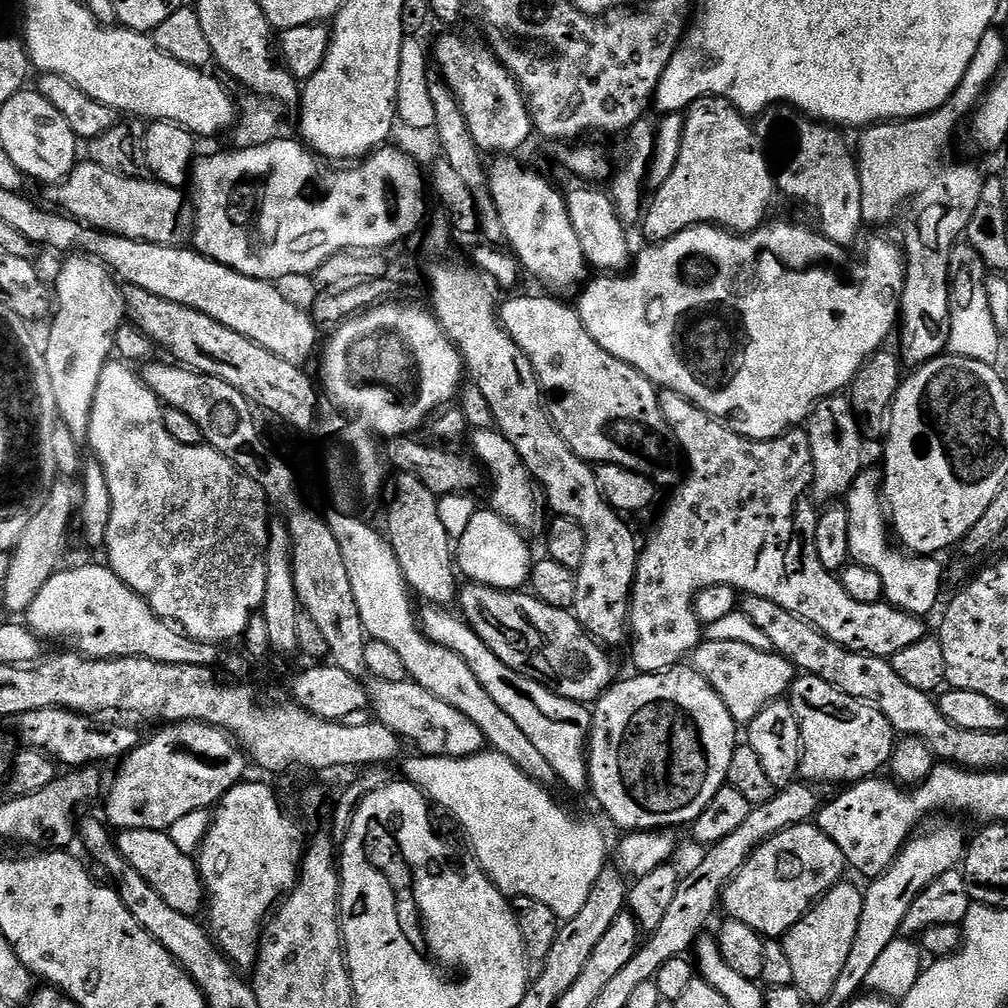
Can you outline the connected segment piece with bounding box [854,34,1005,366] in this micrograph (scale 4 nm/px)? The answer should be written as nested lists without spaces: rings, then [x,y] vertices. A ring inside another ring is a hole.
[[[995,34],[982,38],[962,82],[951,98],[938,110],[911,120],[889,120],[871,125],[859,133],[860,149],[855,149],[856,169],[862,182],[862,218],[865,225],[884,224],[887,220],[900,220],[900,236],[904,254],[904,289],[900,299],[898,336],[899,355],[908,366],[919,366],[941,355],[947,349],[950,334],[950,298],[948,297],[950,254],[954,245],[967,233],[970,218],[978,210],[984,180],[976,168],[968,164],[951,164],[947,160],[952,135],[960,123],[967,121],[987,92],[989,84],[1000,71],[1004,60],[1004,40]]]

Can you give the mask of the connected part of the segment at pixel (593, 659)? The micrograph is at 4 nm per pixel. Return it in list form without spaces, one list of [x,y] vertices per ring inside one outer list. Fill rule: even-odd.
[[[475,582],[465,585],[458,592],[463,619],[510,670],[518,670],[518,674],[536,680],[562,698],[585,706],[599,700],[612,687],[618,673],[612,669],[611,658],[569,609],[546,606],[546,602],[524,590],[491,588]]]

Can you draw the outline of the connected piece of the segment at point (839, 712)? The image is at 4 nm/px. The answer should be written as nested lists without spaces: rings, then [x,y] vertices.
[[[807,674],[797,675],[790,689],[790,703],[798,718],[798,726],[802,734],[800,750],[800,776],[813,785],[840,784],[851,786],[859,781],[877,775],[880,767],[884,768],[892,757],[892,749],[898,743],[898,733],[890,726],[886,714],[882,714],[874,705],[866,700],[850,698],[850,694],[842,694],[830,682],[822,682],[822,678]]]

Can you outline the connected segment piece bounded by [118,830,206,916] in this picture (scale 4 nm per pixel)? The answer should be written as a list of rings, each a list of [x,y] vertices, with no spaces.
[[[124,830],[119,833],[118,847],[120,852],[166,898],[166,902],[174,910],[178,910],[187,916],[196,916],[201,911],[206,900],[206,889],[202,883],[202,877],[197,861],[192,856],[182,854],[178,846],[168,836],[167,832],[155,832],[154,830]]]

